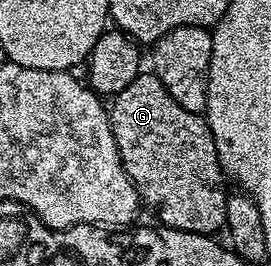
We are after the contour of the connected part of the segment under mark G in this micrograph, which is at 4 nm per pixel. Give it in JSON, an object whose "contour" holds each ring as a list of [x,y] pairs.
{"contour":[[[142,73],[119,94],[112,96],[108,108],[109,124],[115,133],[115,145],[123,161],[123,169],[137,190],[137,198],[157,214],[158,224],[212,236],[225,226],[226,176],[209,132],[209,124],[200,114],[188,112],[171,97],[153,73]]]}

